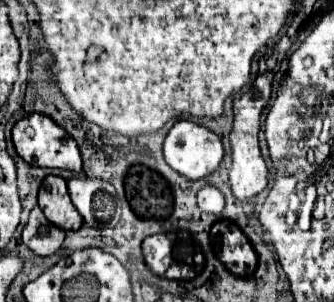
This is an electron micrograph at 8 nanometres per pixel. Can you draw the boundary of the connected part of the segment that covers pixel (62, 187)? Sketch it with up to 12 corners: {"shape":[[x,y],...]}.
{"shape":[[49,175],[39,189],[39,207],[63,231],[77,231],[75,211],[61,177]]}

